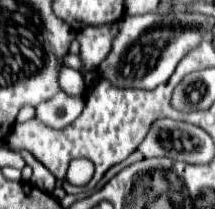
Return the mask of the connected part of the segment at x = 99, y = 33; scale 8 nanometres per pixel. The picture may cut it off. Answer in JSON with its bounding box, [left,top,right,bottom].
[76,23,117,71]

